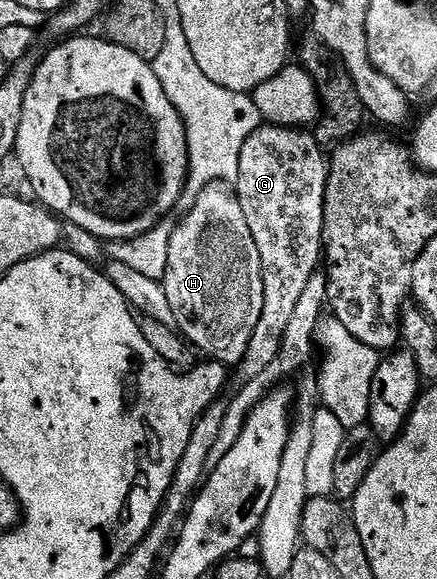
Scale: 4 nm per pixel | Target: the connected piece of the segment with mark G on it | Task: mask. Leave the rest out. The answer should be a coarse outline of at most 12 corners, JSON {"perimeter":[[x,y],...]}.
{"perimeter":[[256,127],[235,194],[263,301],[238,384],[280,353],[319,271],[328,180],[316,134]]}

